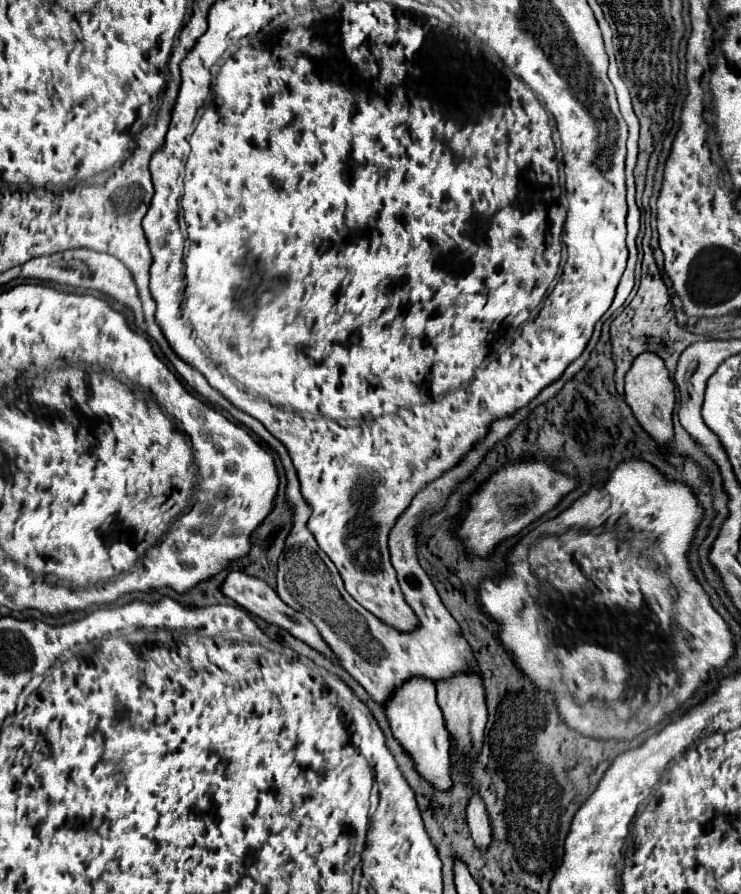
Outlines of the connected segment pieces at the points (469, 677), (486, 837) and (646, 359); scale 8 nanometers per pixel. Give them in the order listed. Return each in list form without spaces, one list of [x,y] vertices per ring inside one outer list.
[[[461,673],[461,677],[453,677],[453,681],[441,681],[437,687],[437,703],[443,711],[447,731],[455,737],[459,753],[477,753],[483,743],[483,729],[487,723],[487,707],[485,707],[485,687],[479,673]]]
[[[475,791],[467,803],[467,825],[471,829],[471,837],[479,849],[485,849],[491,843],[491,827],[489,815],[481,795]]]
[[[641,353],[633,359],[631,369],[625,375],[625,401],[633,409],[633,415],[641,423],[641,427],[659,443],[669,445],[673,441],[673,407],[675,407],[675,385],[665,369],[665,363],[655,353]]]

